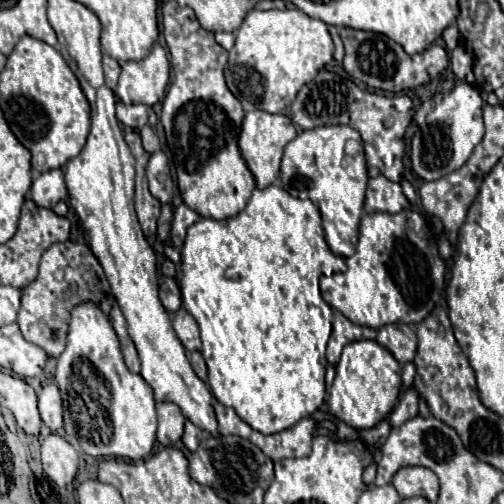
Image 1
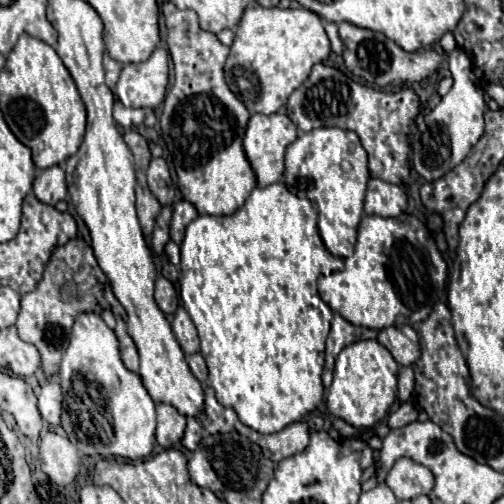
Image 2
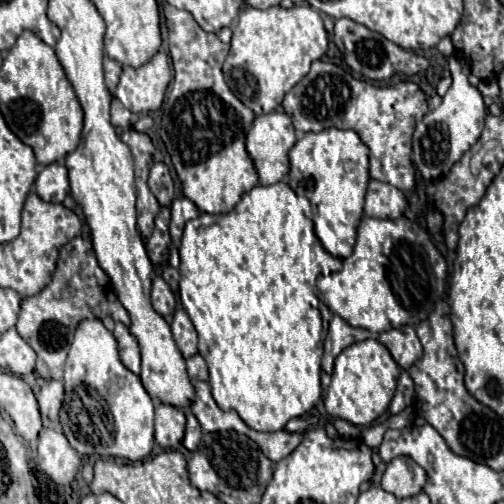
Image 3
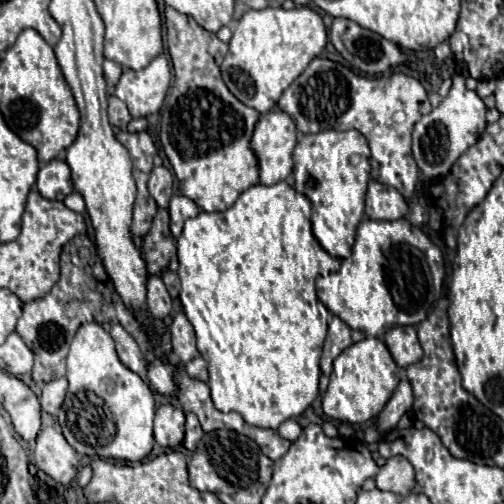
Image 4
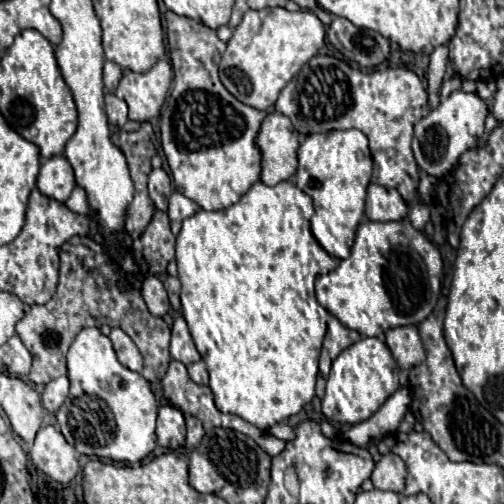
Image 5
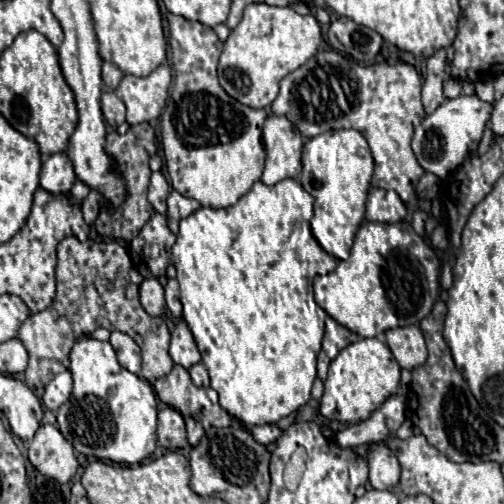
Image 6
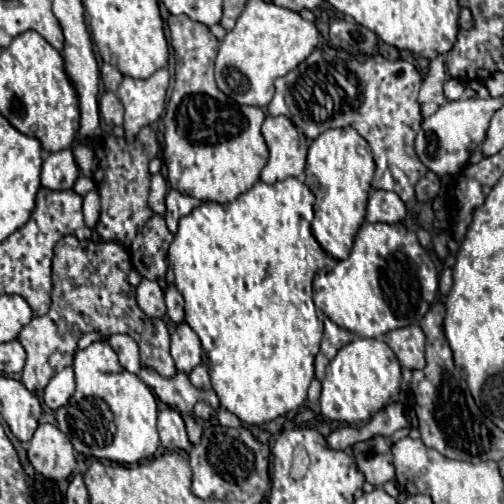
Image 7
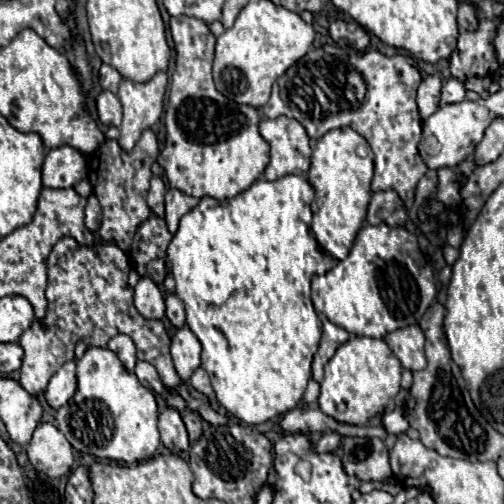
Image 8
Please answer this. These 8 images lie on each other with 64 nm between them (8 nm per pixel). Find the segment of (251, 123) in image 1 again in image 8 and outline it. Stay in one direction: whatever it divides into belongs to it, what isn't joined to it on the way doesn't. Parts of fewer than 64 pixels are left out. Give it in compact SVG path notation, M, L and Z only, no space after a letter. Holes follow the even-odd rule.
M278 116L260 122L260 134L270 144L270 164L264 172L266 180L286 174L306 174L310 168L312 146L304 126L298 120Z

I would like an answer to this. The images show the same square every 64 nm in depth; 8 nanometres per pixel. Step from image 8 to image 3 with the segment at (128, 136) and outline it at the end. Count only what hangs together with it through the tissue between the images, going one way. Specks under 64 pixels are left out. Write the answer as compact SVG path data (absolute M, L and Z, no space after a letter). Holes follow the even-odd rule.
M160 50L148 64L140 68L124 66L114 97L134 114L154 112L164 102L170 78L168 56L164 50Z

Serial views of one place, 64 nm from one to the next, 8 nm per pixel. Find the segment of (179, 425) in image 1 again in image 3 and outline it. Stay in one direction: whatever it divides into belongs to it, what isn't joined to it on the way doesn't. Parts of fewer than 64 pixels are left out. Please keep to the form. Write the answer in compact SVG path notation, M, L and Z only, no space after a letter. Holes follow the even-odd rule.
M162 404L162 406L156 408L154 436L156 436L156 442L162 448L178 446L182 442L182 438L184 438L184 426L186 426L184 412L178 410L176 406Z

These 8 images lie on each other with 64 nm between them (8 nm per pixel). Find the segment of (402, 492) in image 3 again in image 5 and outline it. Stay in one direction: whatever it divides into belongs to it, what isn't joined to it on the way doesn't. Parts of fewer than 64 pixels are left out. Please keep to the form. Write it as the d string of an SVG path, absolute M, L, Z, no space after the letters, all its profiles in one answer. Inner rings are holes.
M388 452L380 456L380 460L374 464L372 470L372 484L378 490L392 490L392 492L402 492L404 490L404 462L400 456Z

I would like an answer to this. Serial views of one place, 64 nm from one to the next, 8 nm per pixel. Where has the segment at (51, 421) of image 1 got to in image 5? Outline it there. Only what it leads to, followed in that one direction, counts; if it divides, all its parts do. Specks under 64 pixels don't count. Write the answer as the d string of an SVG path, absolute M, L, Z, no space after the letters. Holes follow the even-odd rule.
M60 376L52 382L48 382L44 386L44 392L42 392L42 404L48 412L56 412L62 402L66 400L68 396L68 388L70 388L70 382L68 382L68 376Z

